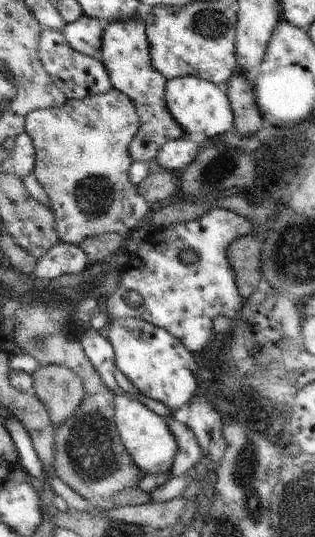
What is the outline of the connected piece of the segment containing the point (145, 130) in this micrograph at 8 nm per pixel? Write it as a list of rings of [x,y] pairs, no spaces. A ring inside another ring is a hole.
[[[132,18],[124,22],[110,22],[104,30],[100,62],[106,66],[112,87],[126,94],[136,108],[140,128],[129,145],[132,161],[149,163],[154,160],[156,152],[164,146],[164,142],[175,140],[186,135],[186,130],[174,120],[168,111],[164,88],[167,79],[154,68],[150,57],[150,48],[146,35],[146,22],[141,18]]]

